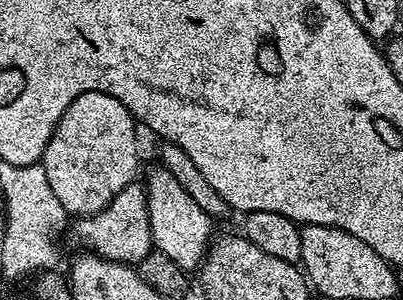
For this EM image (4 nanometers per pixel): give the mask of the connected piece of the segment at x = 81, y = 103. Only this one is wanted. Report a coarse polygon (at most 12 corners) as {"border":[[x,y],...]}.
{"border":[[106,92],[62,112],[42,165],[69,216],[137,181],[138,123]]}

